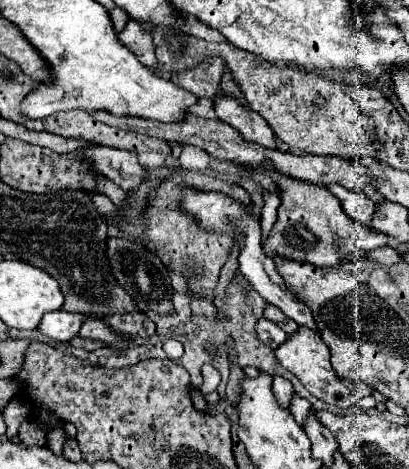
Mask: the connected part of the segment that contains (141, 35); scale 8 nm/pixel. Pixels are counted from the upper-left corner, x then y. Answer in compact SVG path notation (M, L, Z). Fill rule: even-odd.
M127 22L125 28L121 32L117 32L117 38L137 56L137 60L141 64L145 64L147 68L155 68L153 64L157 64L157 58L155 58L153 36L149 32L145 32L139 24Z

